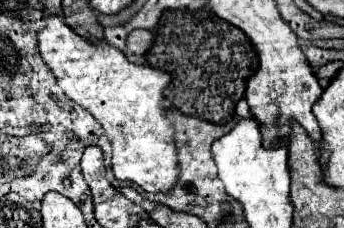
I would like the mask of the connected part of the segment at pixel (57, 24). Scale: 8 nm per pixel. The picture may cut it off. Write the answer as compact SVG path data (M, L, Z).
M47 16L47 26L37 32L37 48L43 62L55 74L67 98L85 108L103 126L111 148L111 168L117 180L129 180L145 192L165 192L177 182L177 154L173 128L165 118L163 88L169 74L151 66L139 66L105 42L89 42L75 34L59 16Z

